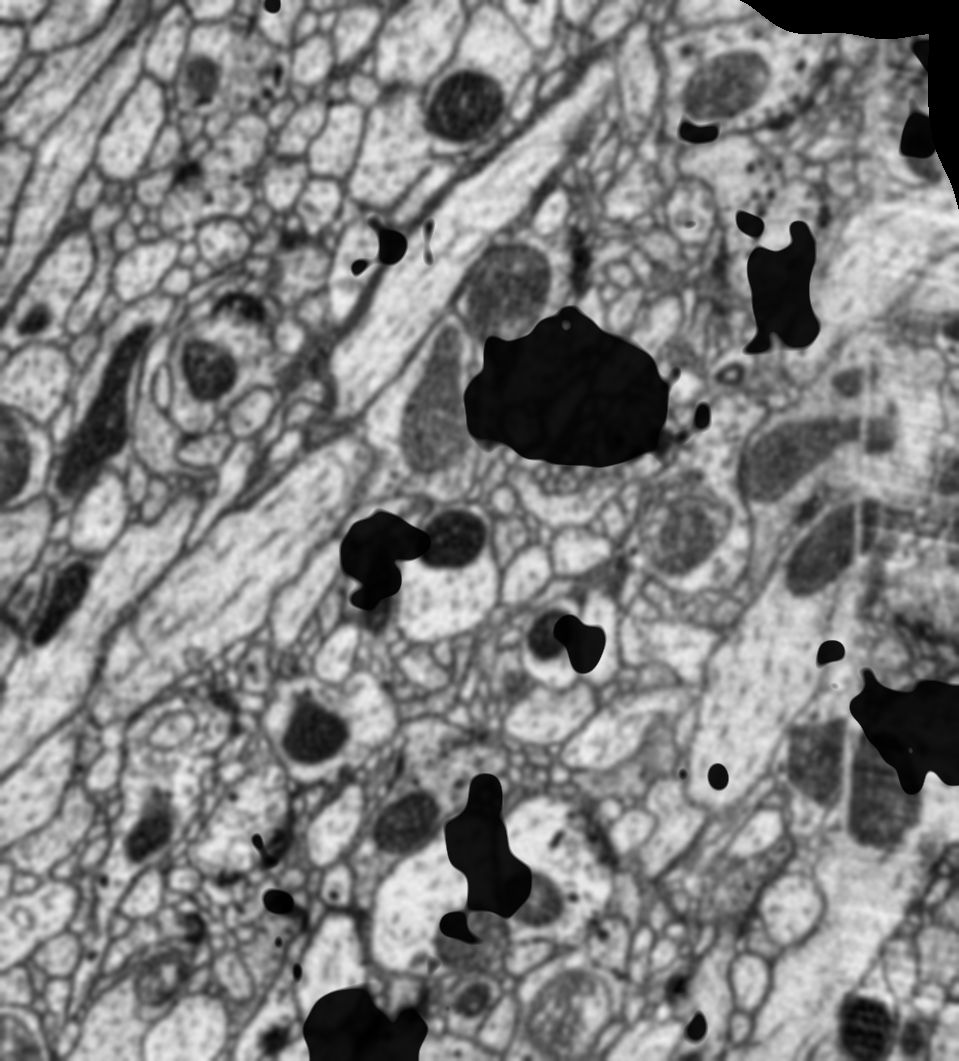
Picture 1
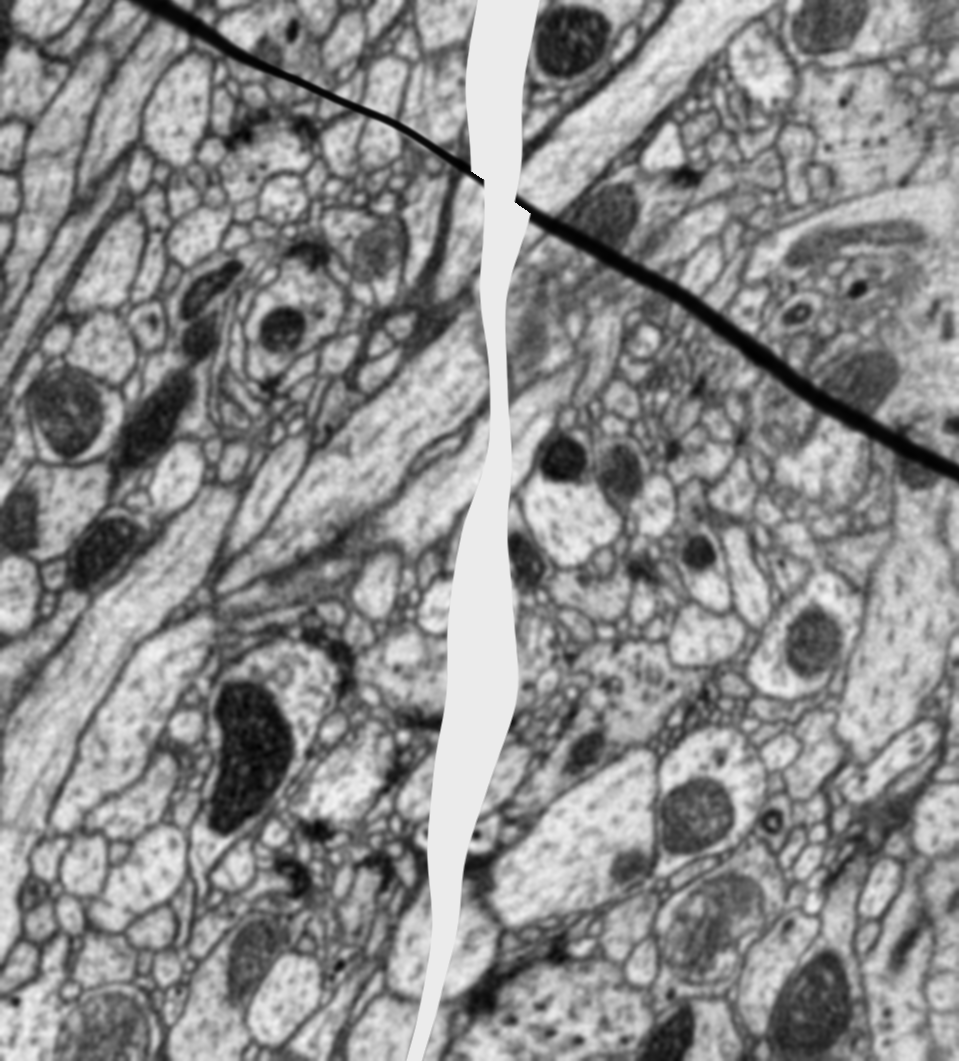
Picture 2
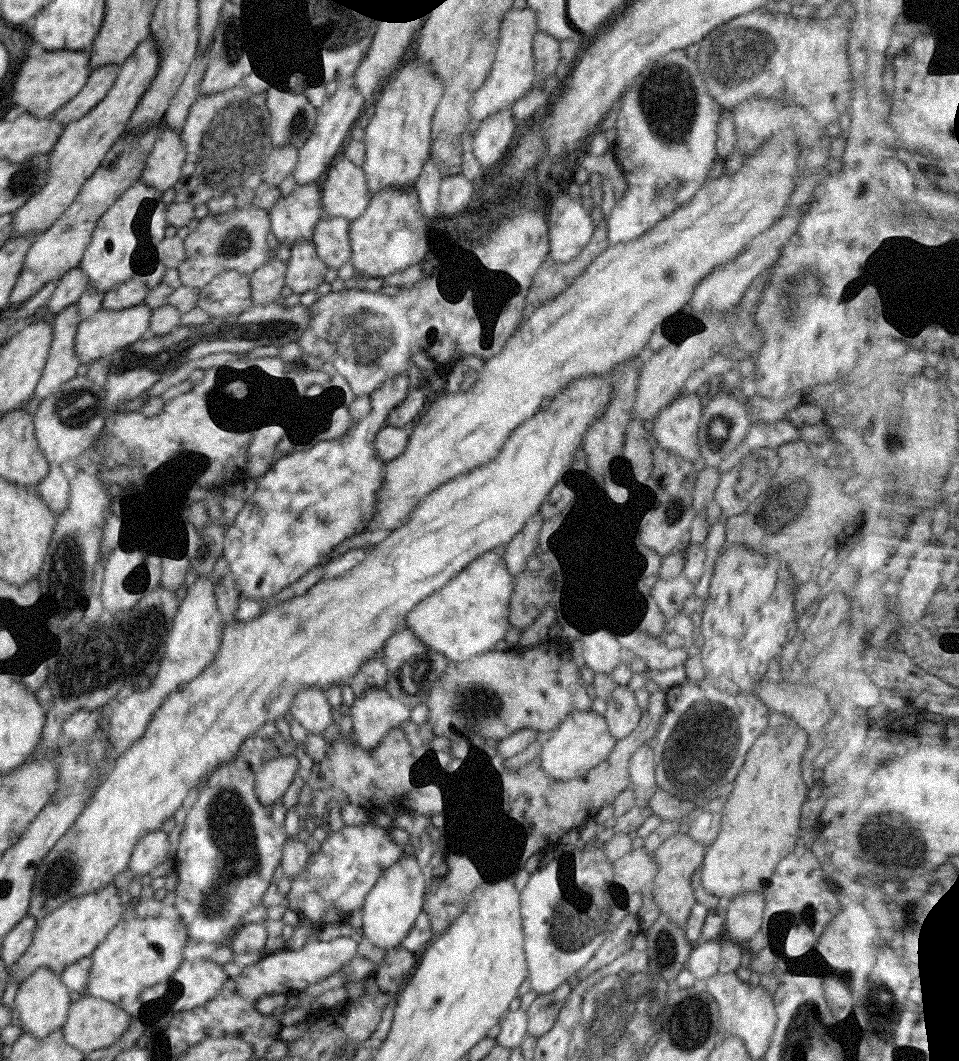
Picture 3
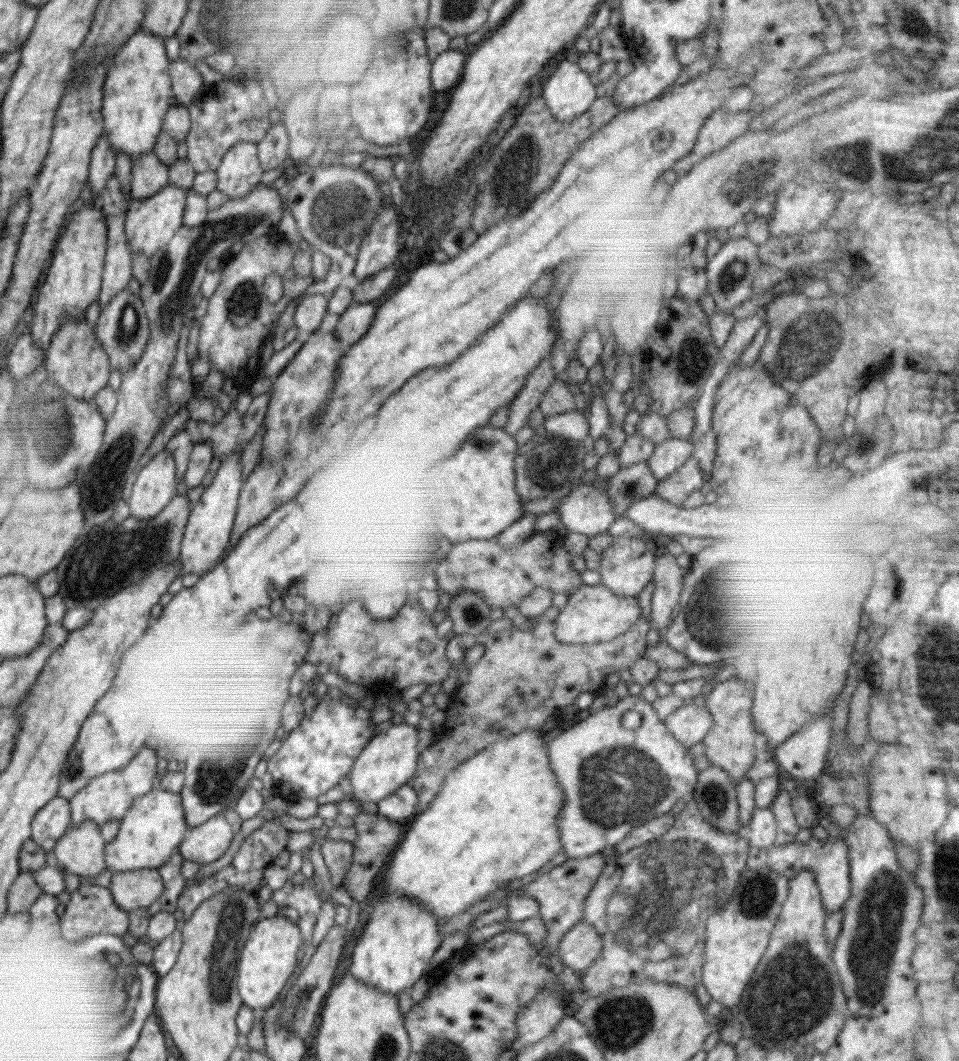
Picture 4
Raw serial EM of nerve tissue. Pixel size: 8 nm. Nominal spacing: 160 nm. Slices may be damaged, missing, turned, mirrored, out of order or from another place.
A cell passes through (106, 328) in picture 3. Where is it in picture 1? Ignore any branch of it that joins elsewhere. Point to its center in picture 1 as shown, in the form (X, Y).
(136, 274)

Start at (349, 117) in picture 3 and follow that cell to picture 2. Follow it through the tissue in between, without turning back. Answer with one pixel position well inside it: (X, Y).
(385, 11)

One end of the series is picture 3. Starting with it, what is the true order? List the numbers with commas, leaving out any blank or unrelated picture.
3, 4, 2, 1

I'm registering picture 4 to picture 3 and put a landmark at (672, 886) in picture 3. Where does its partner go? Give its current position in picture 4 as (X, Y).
(721, 751)

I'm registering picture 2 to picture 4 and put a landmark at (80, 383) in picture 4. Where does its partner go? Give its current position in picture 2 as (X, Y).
(103, 384)

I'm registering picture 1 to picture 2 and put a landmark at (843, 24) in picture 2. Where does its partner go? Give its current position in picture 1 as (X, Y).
(752, 88)

